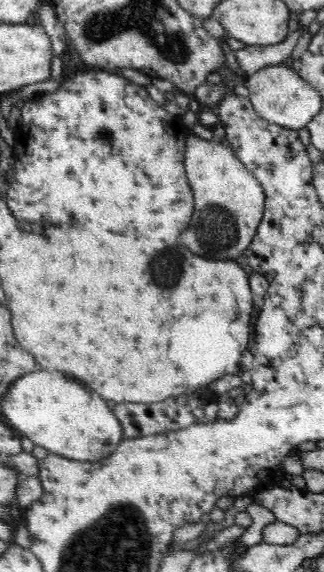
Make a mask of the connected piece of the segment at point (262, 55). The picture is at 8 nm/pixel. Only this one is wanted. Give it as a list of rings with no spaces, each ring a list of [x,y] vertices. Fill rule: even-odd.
[[[299,28],[291,32],[281,43],[271,46],[246,46],[235,51],[235,56],[248,78],[265,67],[282,64],[292,55],[294,47],[306,34],[305,30]]]

